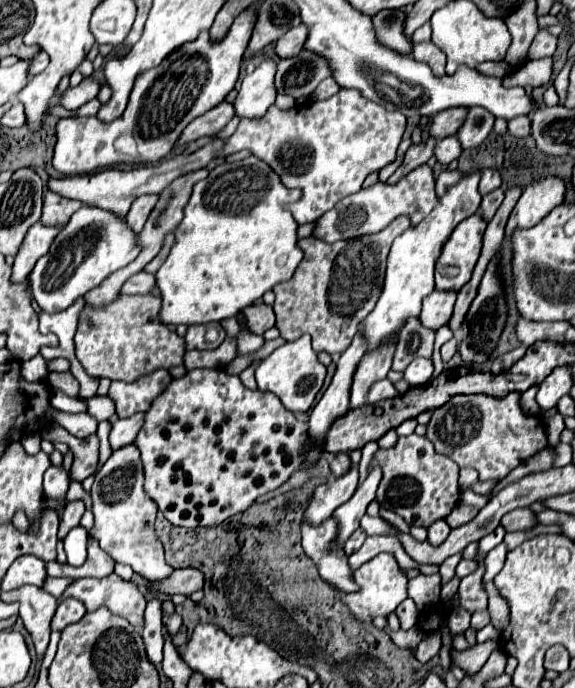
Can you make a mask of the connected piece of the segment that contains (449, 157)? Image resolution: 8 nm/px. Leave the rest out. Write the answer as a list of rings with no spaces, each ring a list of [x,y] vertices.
[[[456,135],[444,137],[442,141],[436,143],[436,149],[434,149],[434,155],[436,155],[438,163],[444,163],[444,165],[448,165],[450,161],[458,159],[460,153],[462,153],[462,145],[458,145],[458,137]]]

